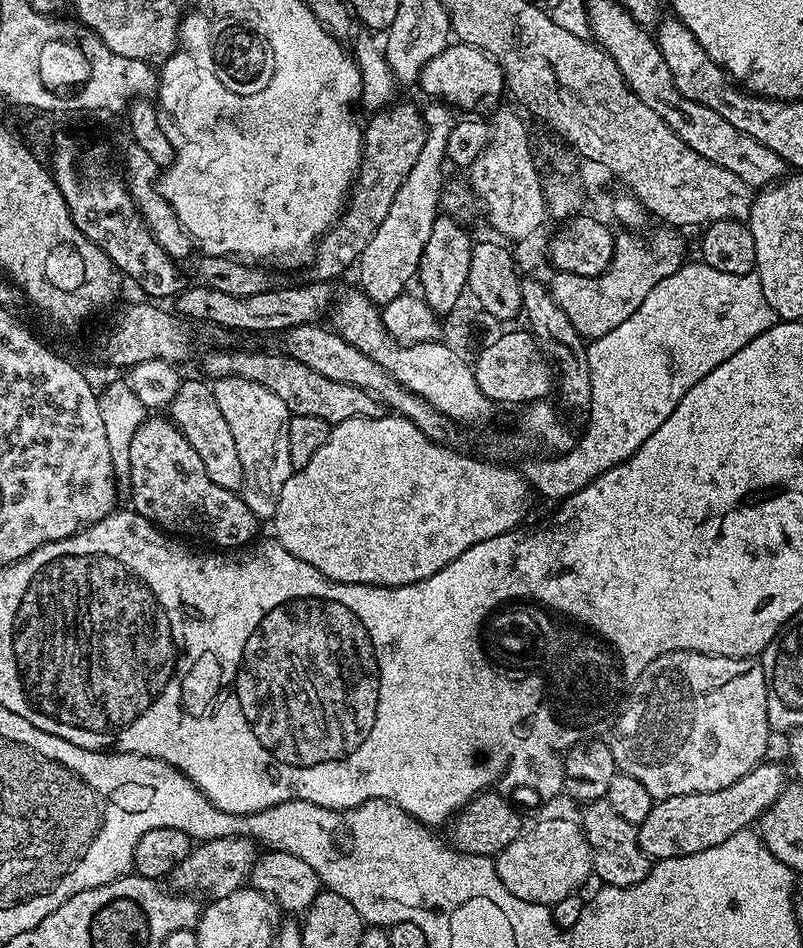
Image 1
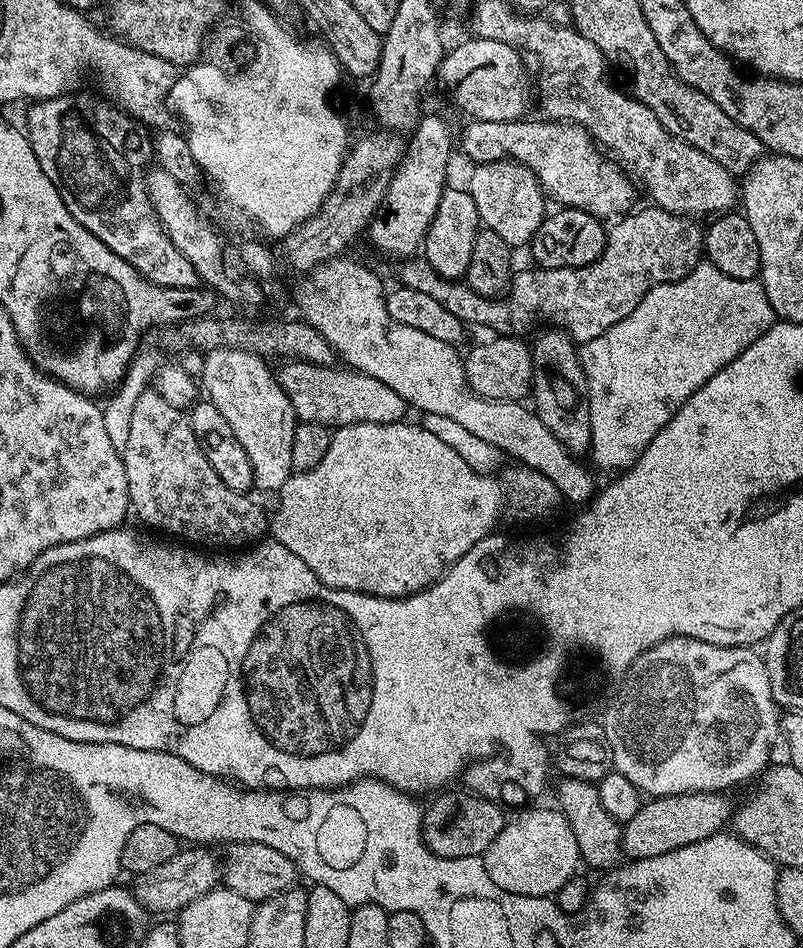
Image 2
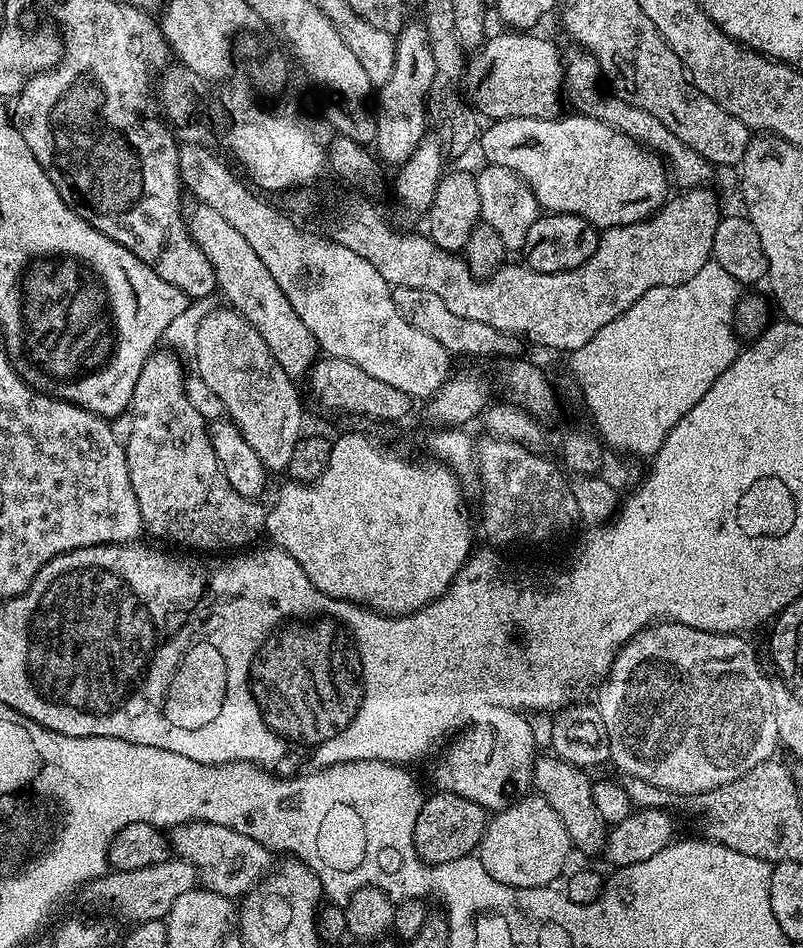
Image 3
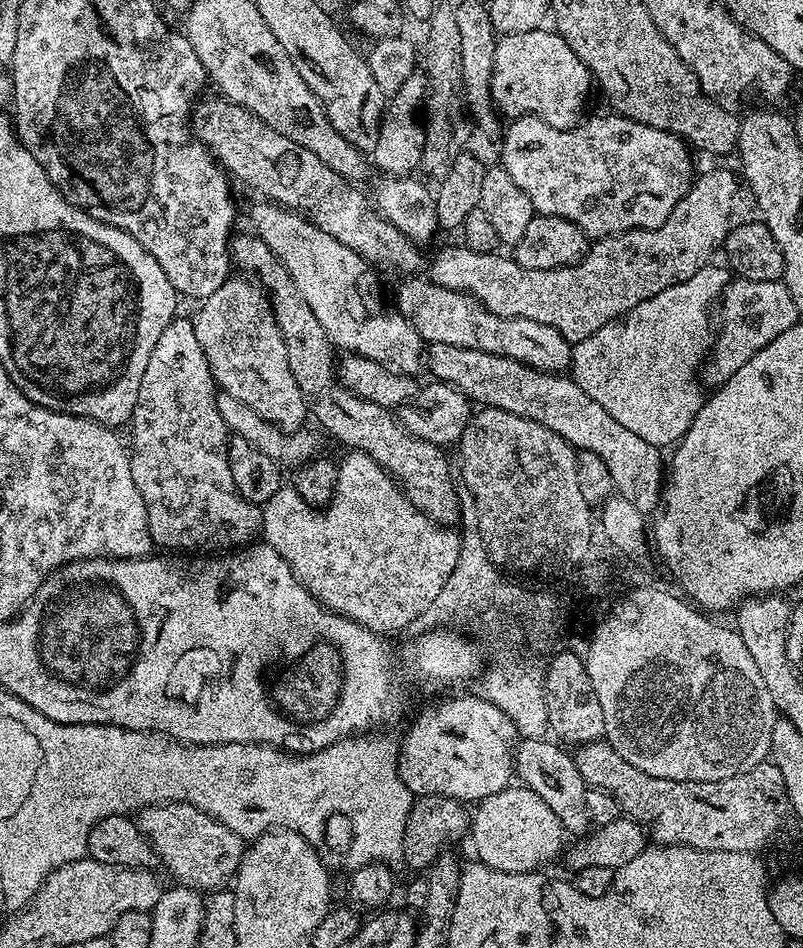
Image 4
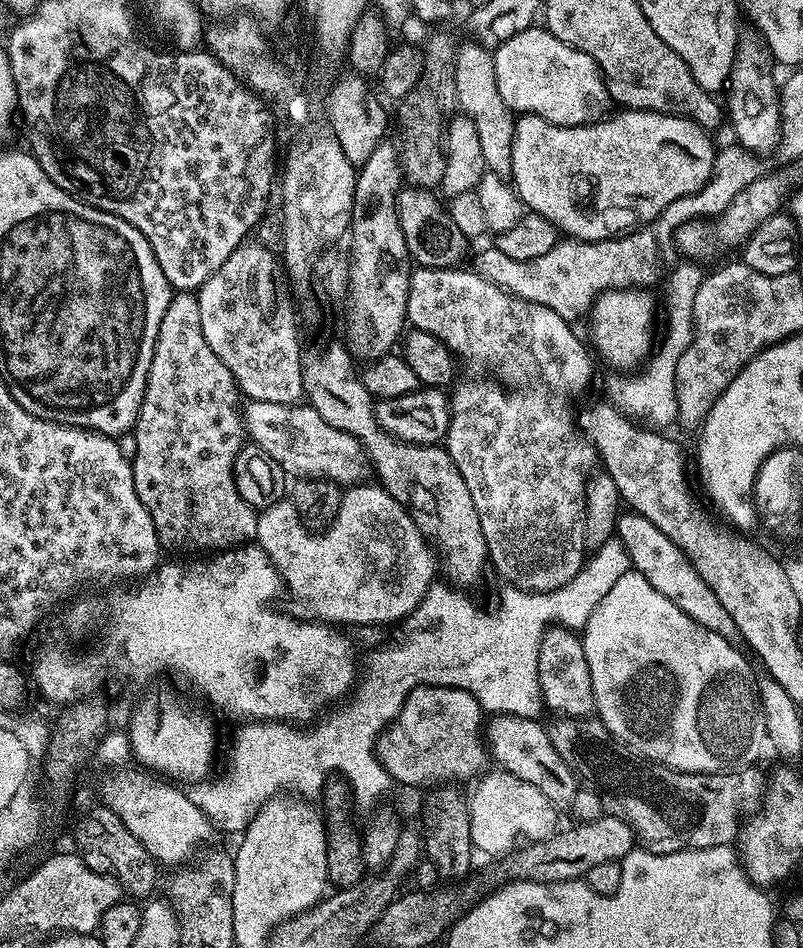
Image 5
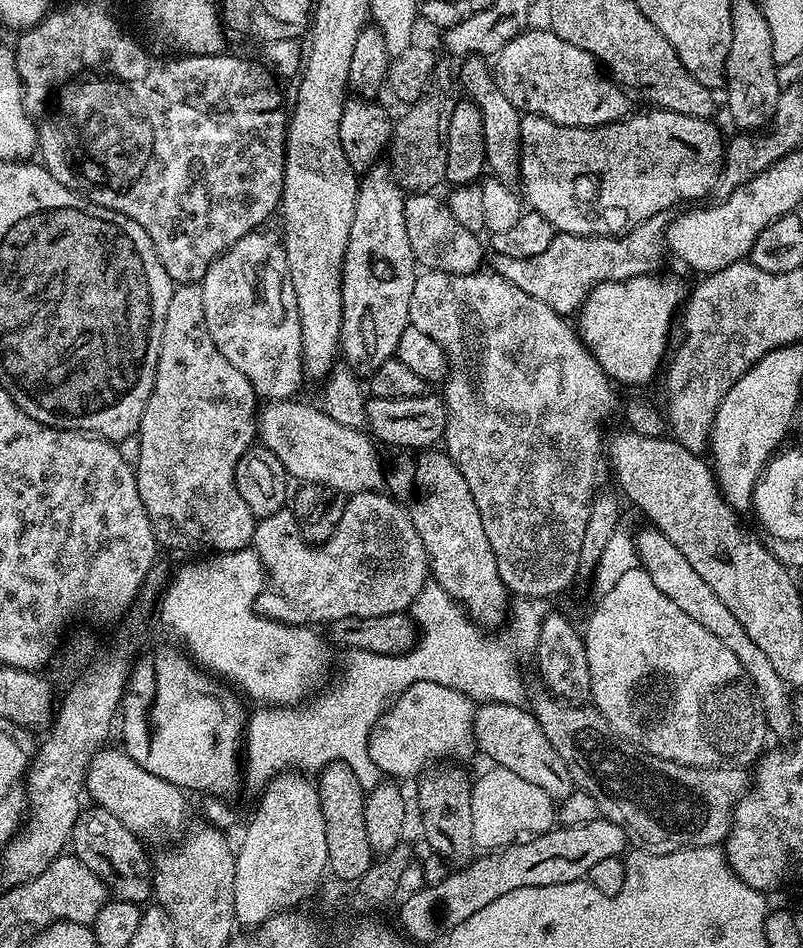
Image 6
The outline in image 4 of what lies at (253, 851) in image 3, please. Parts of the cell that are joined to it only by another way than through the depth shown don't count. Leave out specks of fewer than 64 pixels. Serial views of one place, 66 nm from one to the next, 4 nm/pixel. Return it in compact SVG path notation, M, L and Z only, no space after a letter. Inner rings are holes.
M158 804L151 808L143 809L139 813L138 823L144 835L156 850L159 863L165 864L174 875L178 876L185 885L197 890L224 890L235 881L240 864L246 851L245 837L239 836L213 816L205 814L201 808L192 804Z

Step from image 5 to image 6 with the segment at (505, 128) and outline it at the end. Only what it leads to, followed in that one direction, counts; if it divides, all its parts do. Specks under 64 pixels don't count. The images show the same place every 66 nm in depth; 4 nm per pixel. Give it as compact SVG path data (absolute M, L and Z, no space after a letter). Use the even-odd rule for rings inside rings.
M469 56L461 64L464 64L460 68L460 84L464 87L463 95L476 104L482 114L484 163L487 171L502 183L515 185L520 179L520 117L522 113L520 109L514 107L510 98L506 98L506 94L502 94L502 90L496 82L493 65L485 57Z

